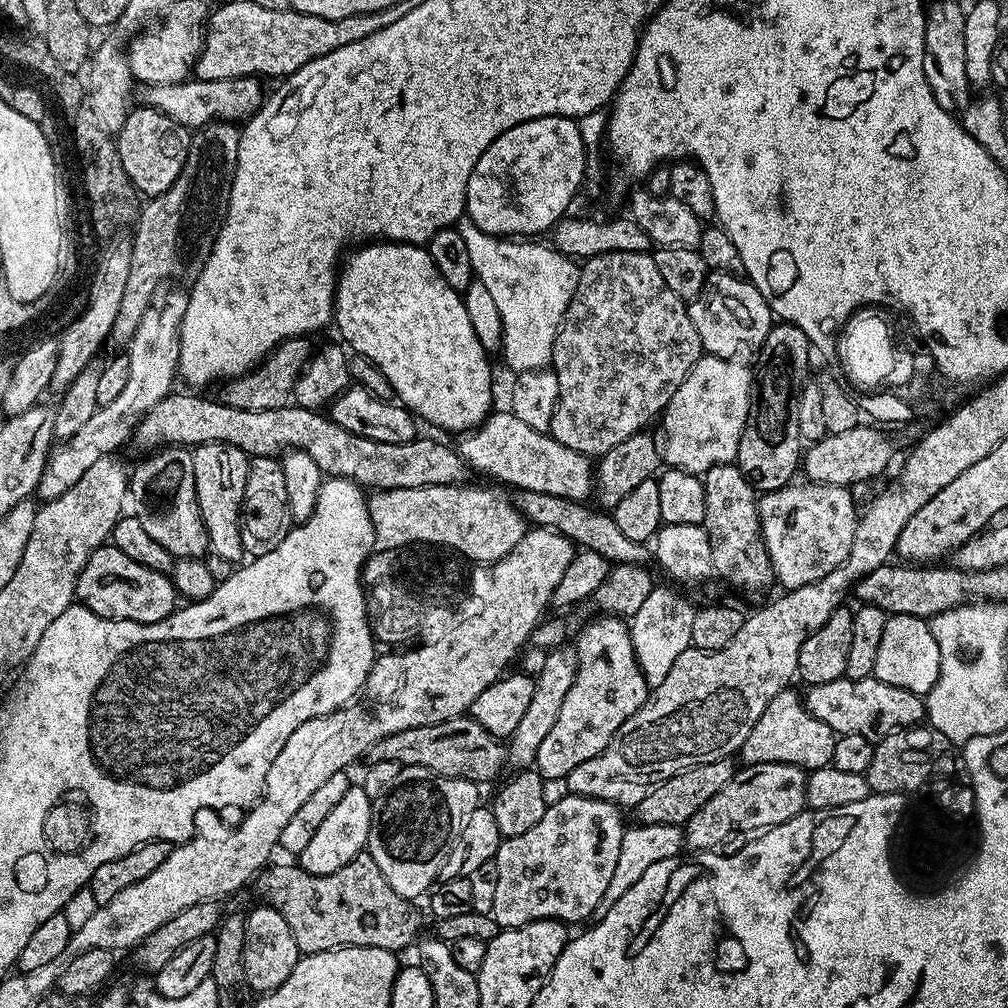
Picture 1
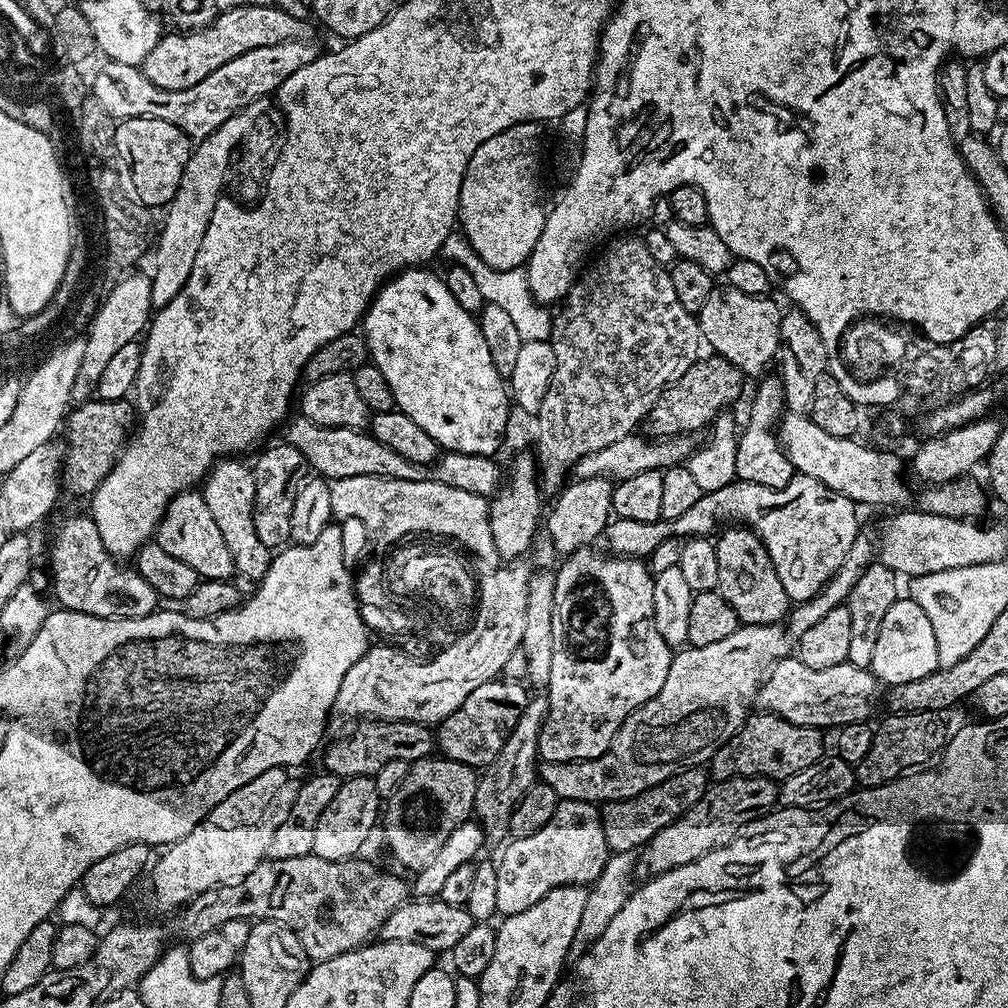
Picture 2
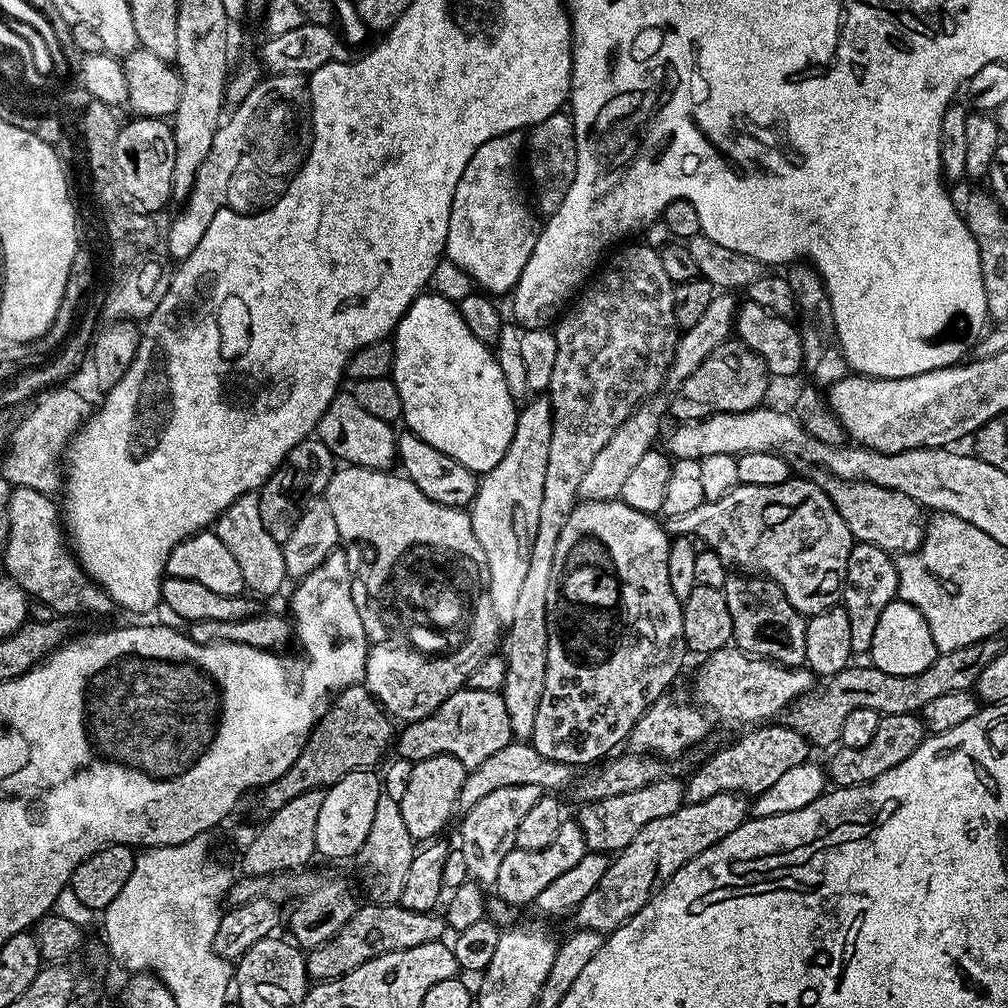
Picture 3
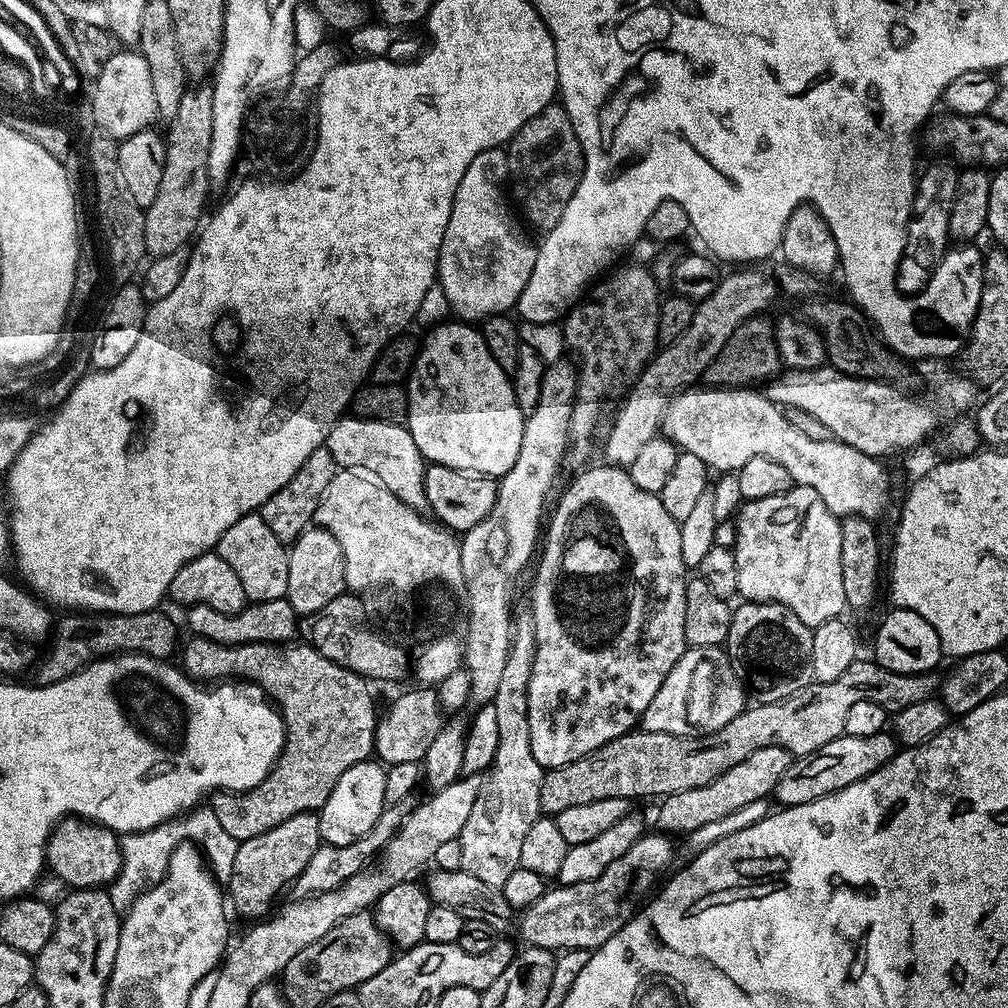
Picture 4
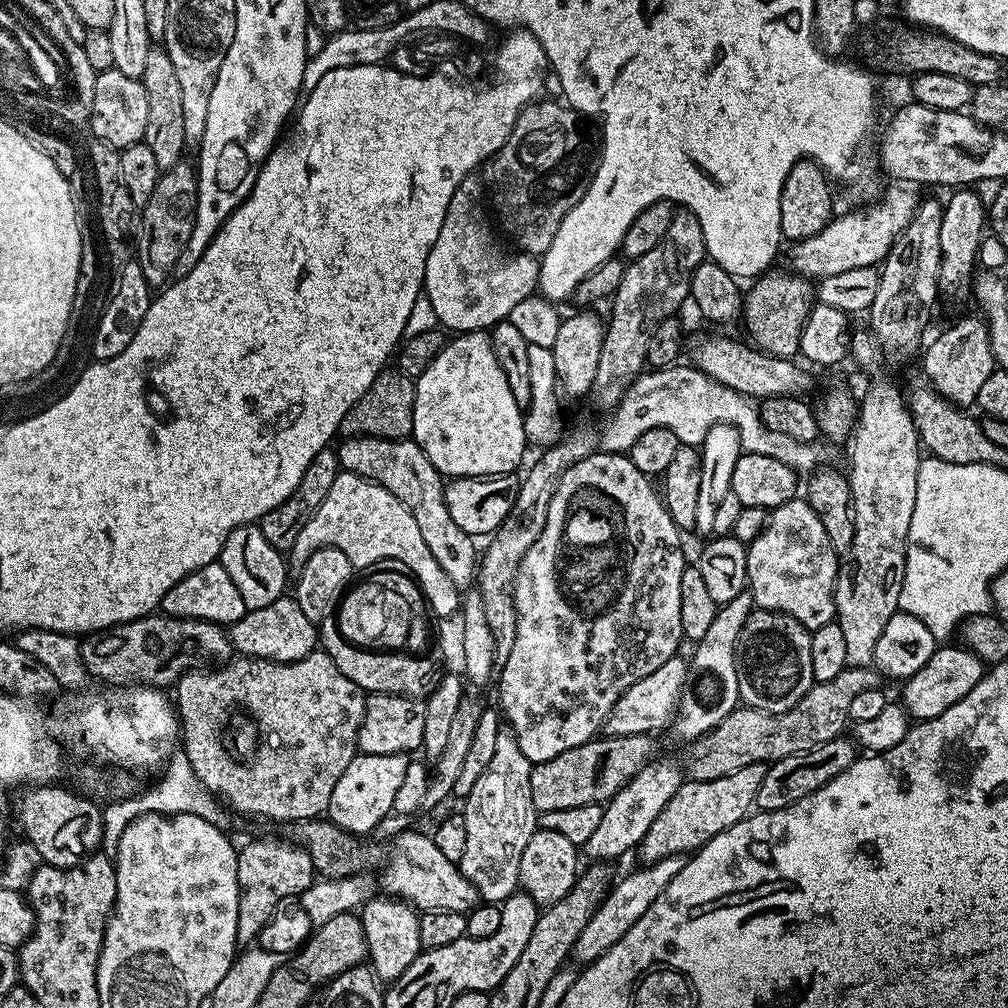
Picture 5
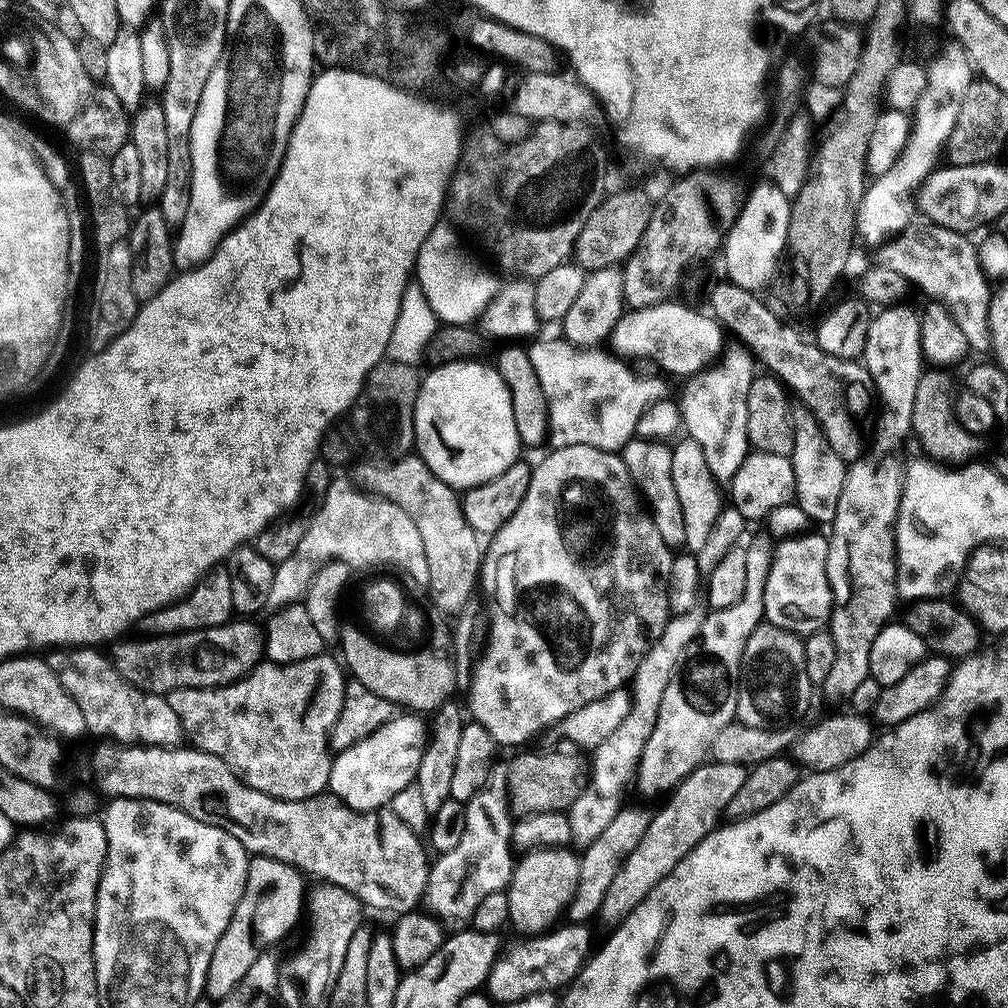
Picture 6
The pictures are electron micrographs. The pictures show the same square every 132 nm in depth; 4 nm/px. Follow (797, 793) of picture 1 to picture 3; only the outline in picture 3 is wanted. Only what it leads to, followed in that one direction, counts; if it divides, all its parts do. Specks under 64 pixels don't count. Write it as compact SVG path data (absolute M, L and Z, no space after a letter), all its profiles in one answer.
M723 792L706 798L706 802L685 803L684 807L674 810L674 814L666 814L666 818L654 818L654 822L642 826L642 830L634 834L634 842L609 863L602 882L582 898L574 913L575 927L605 934L622 927L646 906L661 882L669 880L686 862L698 858L698 854L710 850L710 846L722 842L722 838L738 830L749 816L749 801L741 793Z

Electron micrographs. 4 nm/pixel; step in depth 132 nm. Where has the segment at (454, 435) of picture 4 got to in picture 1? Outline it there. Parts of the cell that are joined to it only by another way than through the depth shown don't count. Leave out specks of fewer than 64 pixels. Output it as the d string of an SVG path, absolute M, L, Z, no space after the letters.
M368 242L357 247L356 250L357 252L348 261L347 259L343 261L336 282L334 328L340 331L341 338L339 339L355 355L365 356L367 360L374 362L374 366L378 366L378 370L386 374L386 382L390 382L395 399L423 423L425 420L426 423L433 424L436 428L445 428L448 432L460 432L459 434L467 434L472 429L480 427L494 408L492 405L492 368L488 365L489 353L484 351L482 342L478 342L478 334L474 334L474 326L470 326L470 314L466 314L463 295L452 289L446 282L446 278L442 278L442 274L438 274L438 266L434 266L427 247L399 242Z

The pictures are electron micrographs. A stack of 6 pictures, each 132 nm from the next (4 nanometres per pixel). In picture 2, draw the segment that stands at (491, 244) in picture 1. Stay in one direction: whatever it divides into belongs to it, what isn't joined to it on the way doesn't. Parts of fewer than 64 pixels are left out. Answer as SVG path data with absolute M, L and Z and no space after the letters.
M453 230L446 238L446 242L442 242L440 256L443 259L448 259L447 263L449 265L462 266L462 270L466 270L474 278L474 282L478 285L478 290L482 293L485 302L494 306L502 306L502 310L506 310L506 314L514 321L514 327L518 330L518 334L522 334L524 341L546 340L551 337L553 313L545 305L536 303L536 300L532 297L532 291L528 285L528 273L524 268L515 268L503 272L486 266L478 258L474 246L470 246L470 242L464 237L463 231L460 230Z

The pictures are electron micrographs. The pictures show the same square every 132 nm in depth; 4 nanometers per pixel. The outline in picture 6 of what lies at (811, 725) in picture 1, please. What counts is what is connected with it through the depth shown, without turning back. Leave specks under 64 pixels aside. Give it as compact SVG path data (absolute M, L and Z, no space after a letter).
M705 762L676 785L663 801L664 809L649 819L642 842L630 850L618 874L614 874L614 882L610 882L606 898L602 898L599 915L608 916L609 925L612 926L625 920L634 906L638 906L638 902L642 902L646 894L650 894L650 890L654 890L654 886L658 886L658 882L662 882L662 878L666 878L666 874L670 874L670 870L674 870L674 866L678 866L678 862L682 862L682 858L686 858L686 854L690 854L690 850L702 842L702 838L718 827L728 811L730 800L734 794L738 794L747 777L748 768L745 765Z

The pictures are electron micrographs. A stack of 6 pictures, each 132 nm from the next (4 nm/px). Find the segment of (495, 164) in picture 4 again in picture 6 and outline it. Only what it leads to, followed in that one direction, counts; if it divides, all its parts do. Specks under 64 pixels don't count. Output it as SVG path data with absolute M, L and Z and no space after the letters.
M441 222L430 230L426 242L416 259L415 283L426 294L426 302L434 310L437 321L444 324L471 325L481 315L487 313L489 304L502 288L492 272L487 272L460 241L461 233L451 223Z

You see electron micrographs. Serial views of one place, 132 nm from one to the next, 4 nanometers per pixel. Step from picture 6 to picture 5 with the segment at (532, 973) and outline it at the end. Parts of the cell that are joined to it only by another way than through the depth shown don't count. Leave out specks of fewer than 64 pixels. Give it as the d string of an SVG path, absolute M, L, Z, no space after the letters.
M684 854L667 856L653 864L637 867L637 872L632 872L621 880L619 877L609 887L608 895L590 918L586 930L578 934L578 942L574 949L575 959L591 962L606 954L606 950L610 950L610 946L614 946L614 942L618 942L618 938L622 938L622 934L626 934L626 930L630 930L630 926L634 926L634 922L638 922L638 918L646 914L648 907L654 903L654 898L658 898L658 894L662 894L662 890L670 886L670 882L678 875L678 870L682 870L682 866L686 866L687 861L688 856Z

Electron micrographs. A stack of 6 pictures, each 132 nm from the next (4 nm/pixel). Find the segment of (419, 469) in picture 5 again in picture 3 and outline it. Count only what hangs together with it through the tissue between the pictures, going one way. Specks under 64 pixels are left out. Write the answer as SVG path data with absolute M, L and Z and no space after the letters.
M338 394L326 406L326 414L318 422L314 433L315 439L320 440L331 450L337 461L358 468L391 469L391 464L397 463L396 438L397 429L389 421L374 418L367 410L362 410L358 402L354 402L351 394Z

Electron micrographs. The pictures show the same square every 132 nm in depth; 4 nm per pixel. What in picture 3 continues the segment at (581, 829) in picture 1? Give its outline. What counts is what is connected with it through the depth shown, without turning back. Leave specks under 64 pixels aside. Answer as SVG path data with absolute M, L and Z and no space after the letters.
M561 819L558 834L542 850L522 850L513 848L510 854L506 854L502 866L498 869L498 878L494 885L495 895L507 904L519 906L519 904L531 905L554 882L554 878L559 878L561 874L566 874L566 870L571 870L577 862L582 862L584 855L589 852L586 846L586 838L582 838L582 830L575 819Z

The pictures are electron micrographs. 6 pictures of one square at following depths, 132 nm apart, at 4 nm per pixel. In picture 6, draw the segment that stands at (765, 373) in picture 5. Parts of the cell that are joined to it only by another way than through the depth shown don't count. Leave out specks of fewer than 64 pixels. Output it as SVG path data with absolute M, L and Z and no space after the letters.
M676 303L655 304L625 311L612 330L611 351L621 358L645 356L658 362L665 373L673 372L681 378L703 372L723 350L725 329L707 311L699 312L696 308Z

